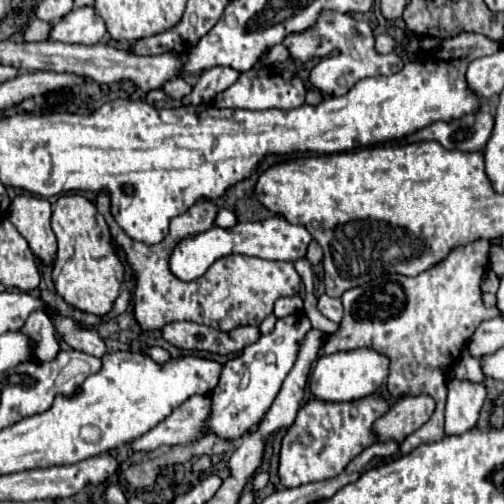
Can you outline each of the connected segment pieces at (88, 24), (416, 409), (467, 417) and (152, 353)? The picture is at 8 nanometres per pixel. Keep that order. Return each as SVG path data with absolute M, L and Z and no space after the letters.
M73 7L61 21L57 21L51 31L51 41L61 43L79 43L79 45L95 45L105 35L105 23L95 15L93 7Z
M429 395L403 397L399 399L381 419L375 423L375 433L379 441L403 441L407 435L417 431L429 421L435 411L435 399Z
M449 373L447 379L447 409L445 409L445 433L461 435L477 425L479 411L487 399L483 383L469 379L457 379Z
M147 347L147 349L143 349L143 353L145 353L147 357L151 357L151 359L153 359L155 363L159 363L159 365L171 361L171 353L169 353L167 349L163 349L163 347Z

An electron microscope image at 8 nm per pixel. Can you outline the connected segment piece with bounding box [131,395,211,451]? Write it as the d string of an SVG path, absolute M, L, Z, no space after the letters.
M195 395L187 399L181 407L177 407L167 419L163 419L157 427L131 441L133 451L155 451L163 445L181 445L193 439L203 437L205 419L209 415L211 399L203 395Z

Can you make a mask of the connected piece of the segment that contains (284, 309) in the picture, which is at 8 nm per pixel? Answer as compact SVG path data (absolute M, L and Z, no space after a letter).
M281 297L277 303L275 303L275 317L281 319L281 317L287 317L287 315L299 315L303 312L303 300L301 297Z

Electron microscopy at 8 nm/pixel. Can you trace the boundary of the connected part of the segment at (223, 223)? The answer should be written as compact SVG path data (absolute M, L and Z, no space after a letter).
M221 207L219 213L217 213L217 217L215 217L215 225L217 225L217 227L223 227L223 229L235 225L235 221L237 221L235 215L233 215L231 211L227 211L225 207Z

